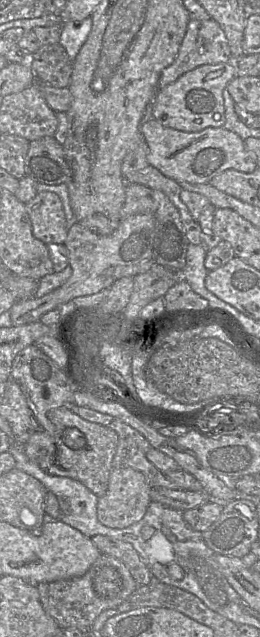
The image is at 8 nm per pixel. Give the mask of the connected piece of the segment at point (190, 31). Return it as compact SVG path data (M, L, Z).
M189 19L178 54L159 78L159 89L201 65L226 63L232 56L226 36L213 19Z

